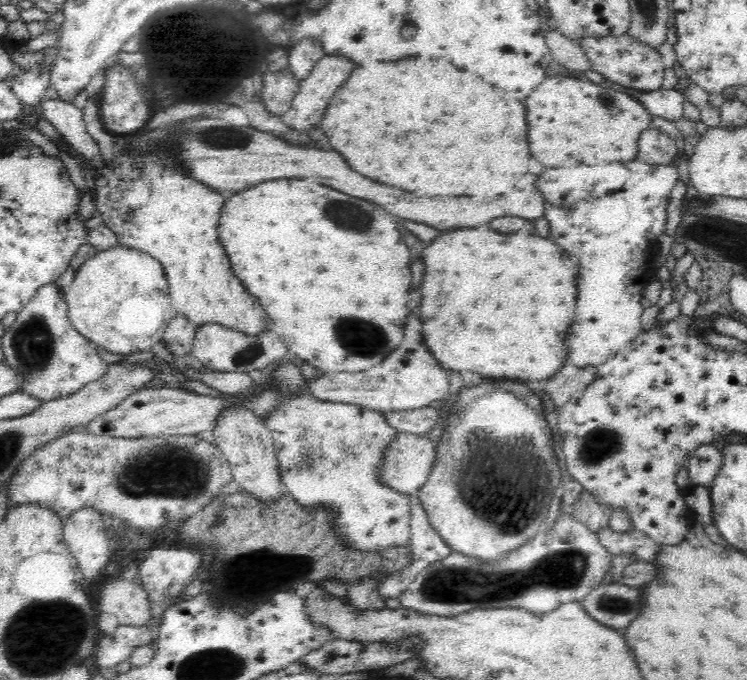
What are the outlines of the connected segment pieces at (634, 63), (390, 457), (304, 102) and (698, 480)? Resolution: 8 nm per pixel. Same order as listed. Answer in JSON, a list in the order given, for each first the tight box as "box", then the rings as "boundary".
[{"box":[577,33,665,92],"boundary":[[[628,33],[622,36],[591,36],[577,41],[590,62],[591,70],[602,74],[608,83],[644,92],[662,89],[665,68],[658,48],[644,44]]]},{"box":[379,433,437,494],"boundary":[[[398,433],[383,454],[379,466],[380,482],[404,494],[417,494],[430,476],[432,465],[436,460],[436,450],[437,447],[434,447],[434,443],[426,435]]]},{"box":[290,55,354,130],"boundary":[[[324,55],[315,64],[310,74],[300,82],[300,88],[291,102],[296,115],[290,126],[308,130],[318,124],[326,112],[332,94],[350,78],[354,63],[342,55]]]},{"box":[684,443,722,486],"boundary":[[[720,443],[698,446],[684,468],[687,470],[692,486],[710,485],[722,466]]]}]

